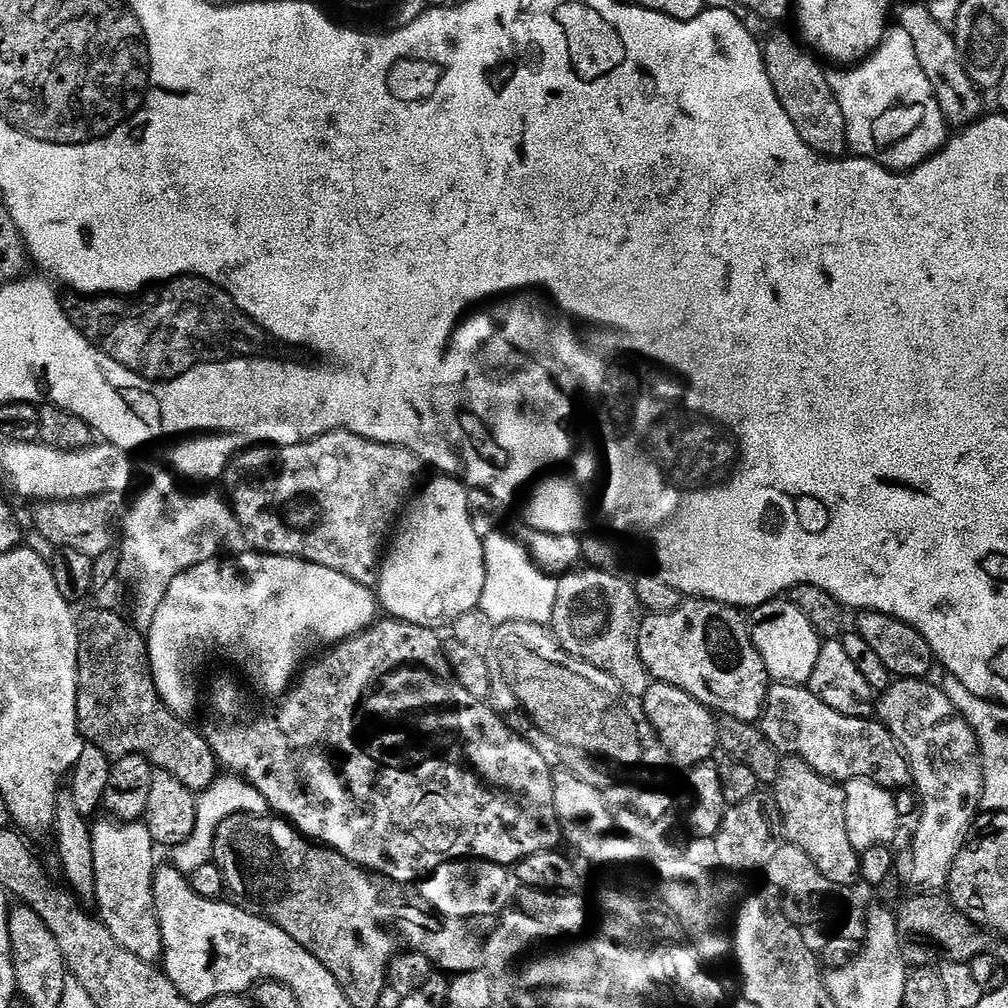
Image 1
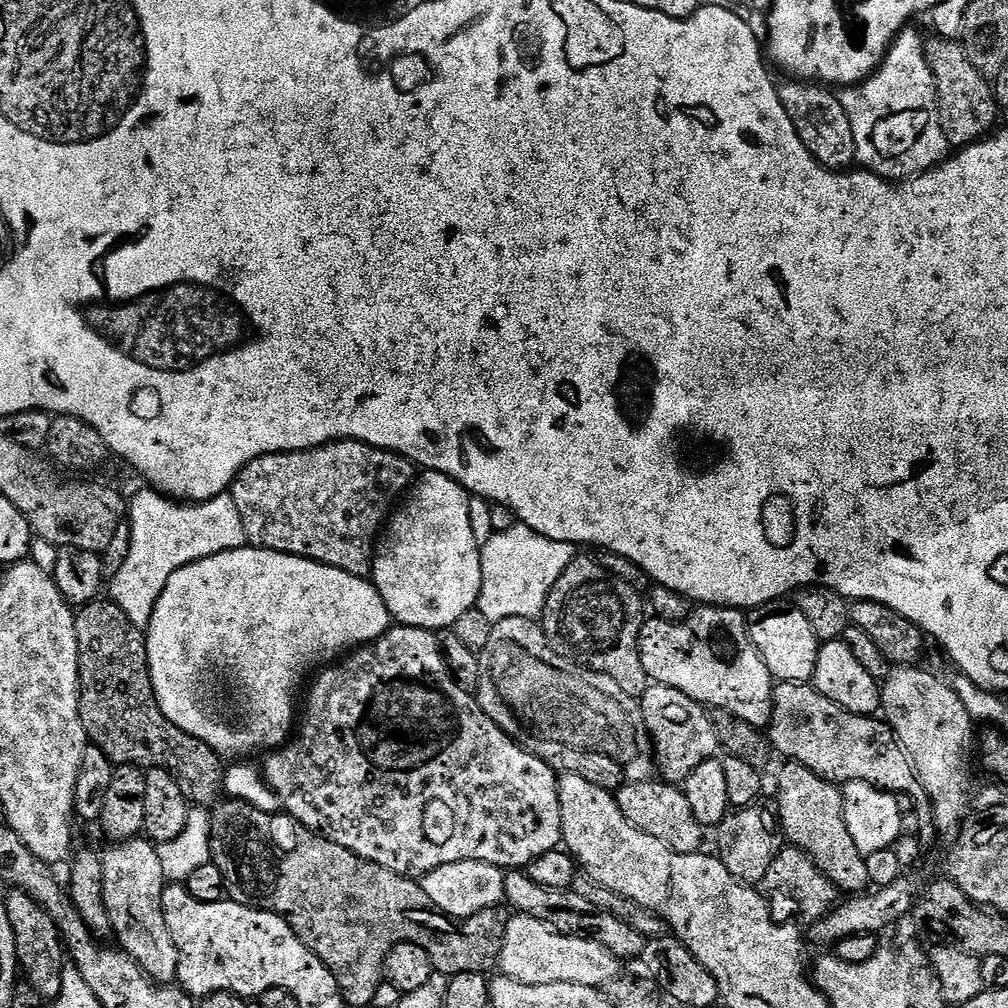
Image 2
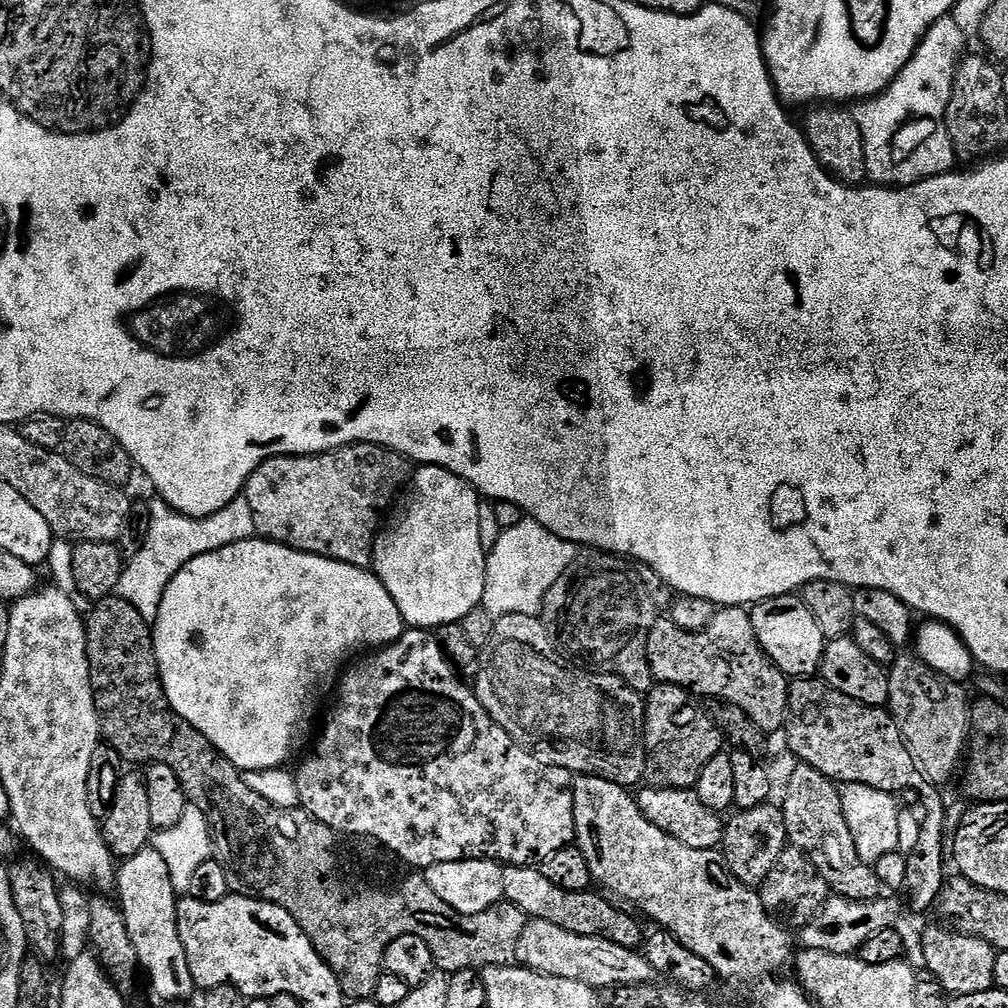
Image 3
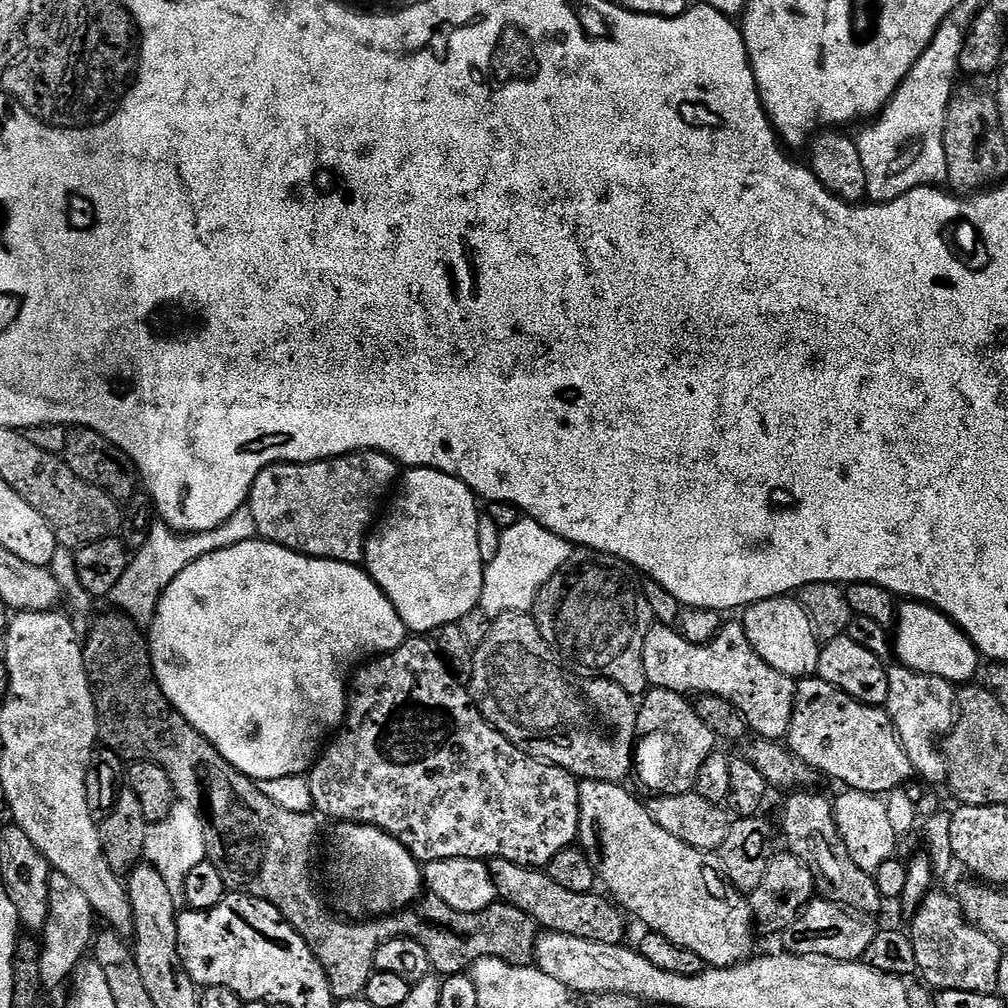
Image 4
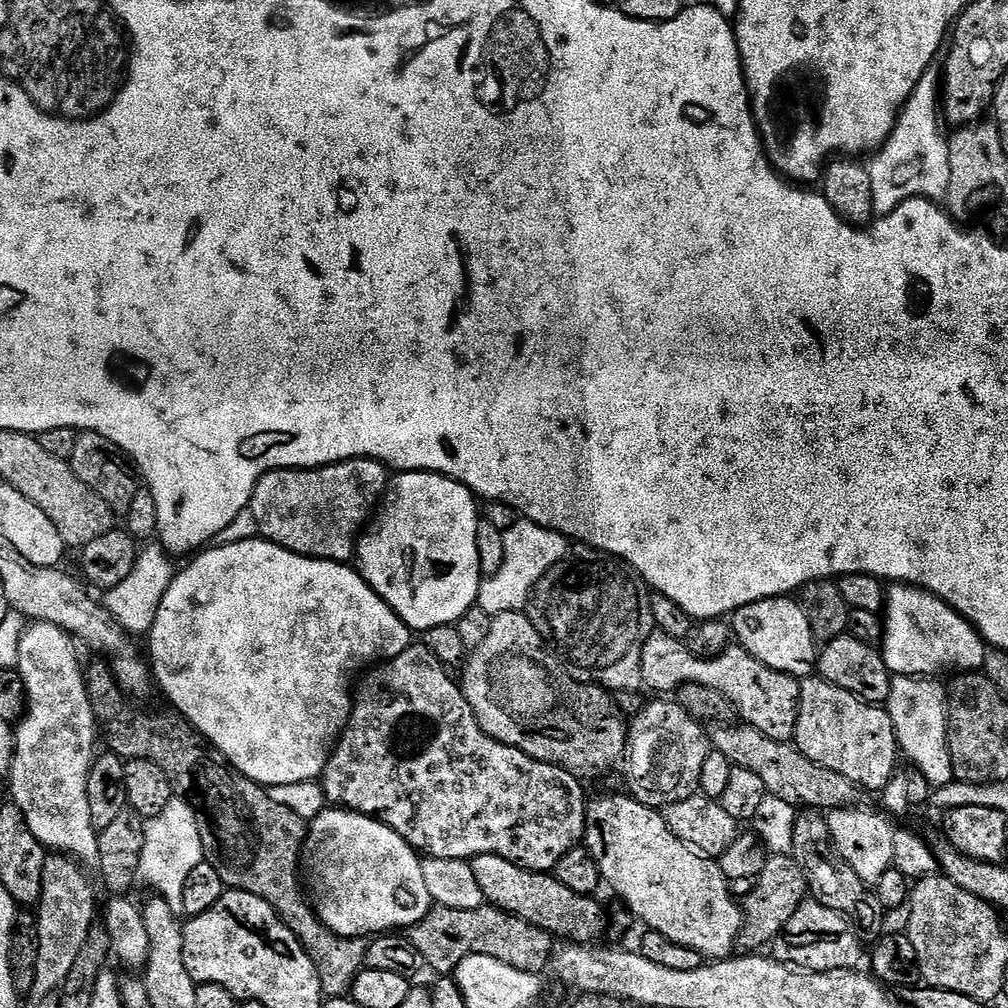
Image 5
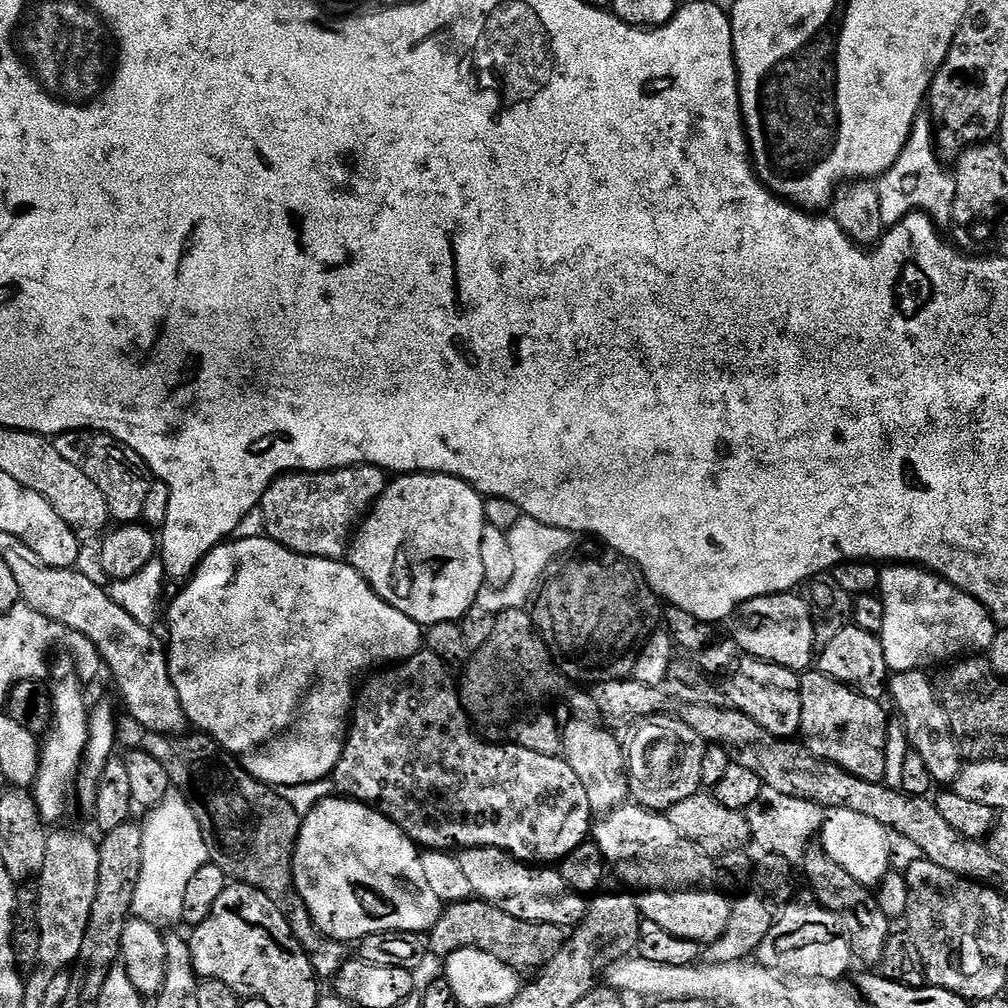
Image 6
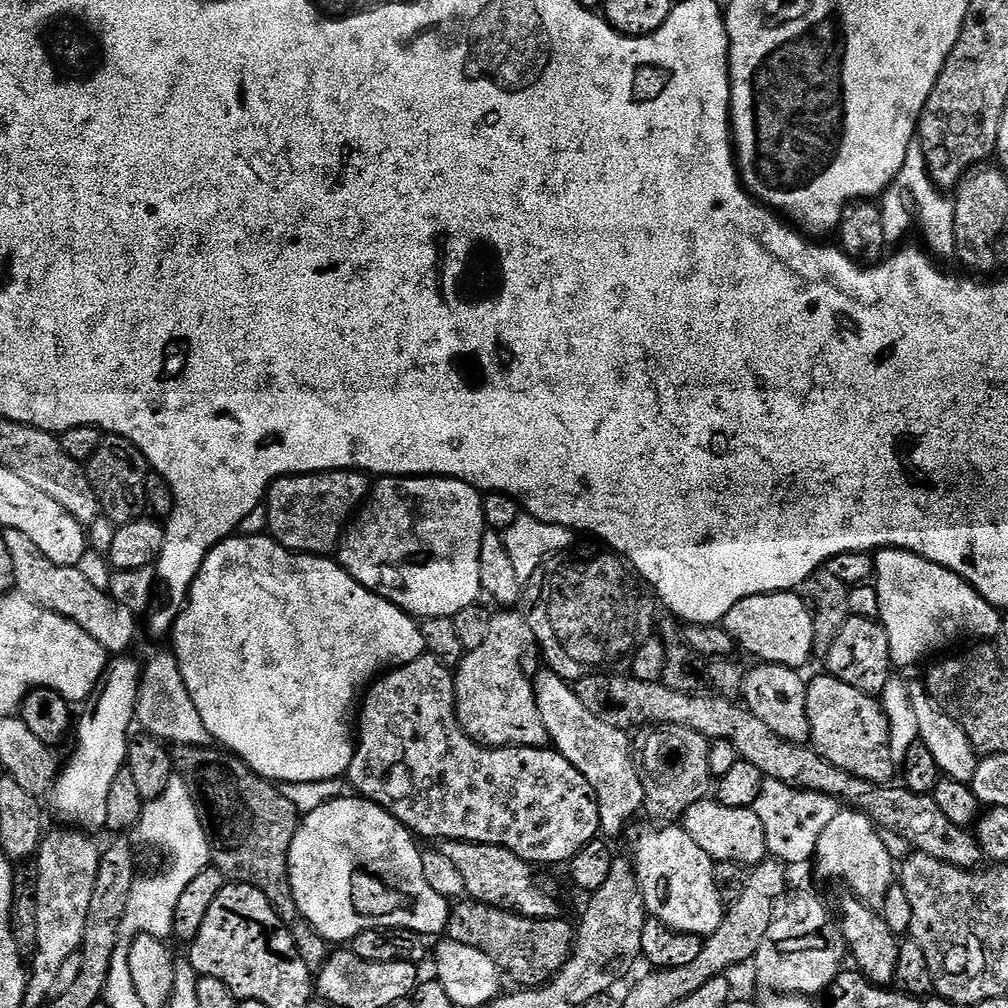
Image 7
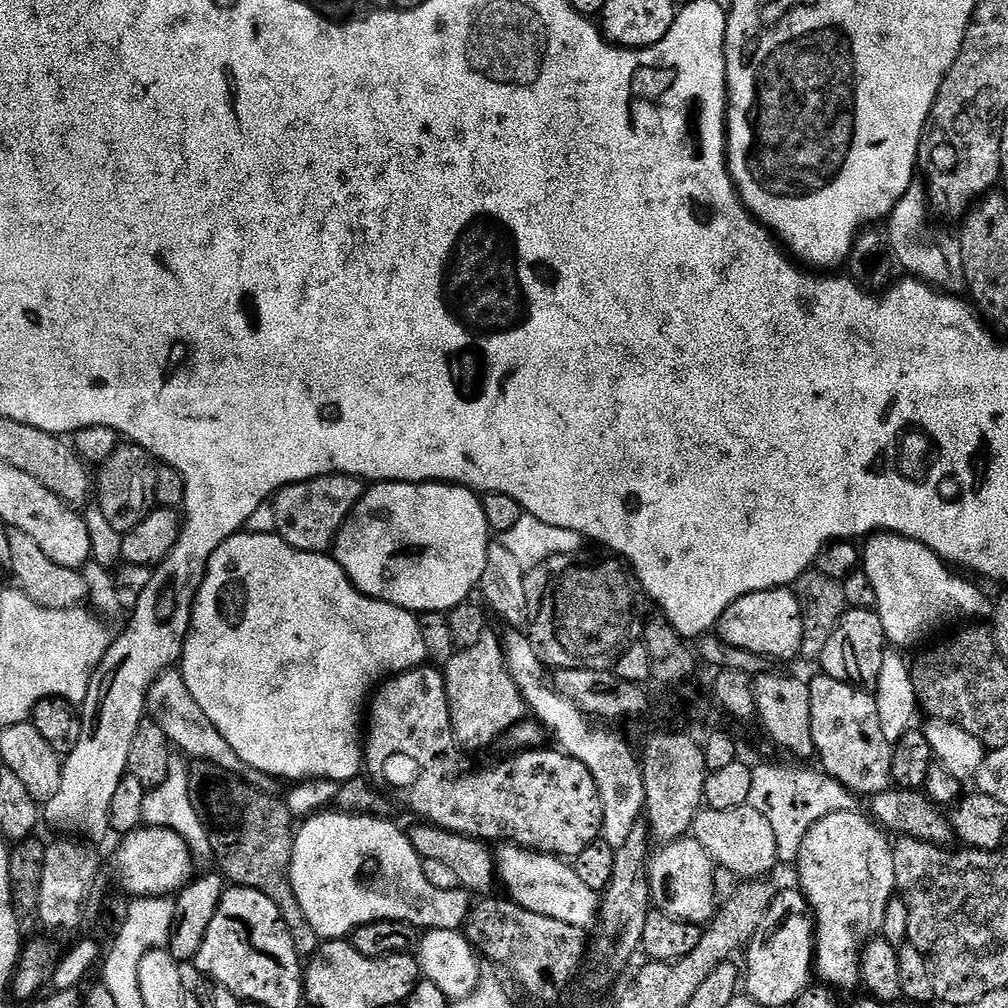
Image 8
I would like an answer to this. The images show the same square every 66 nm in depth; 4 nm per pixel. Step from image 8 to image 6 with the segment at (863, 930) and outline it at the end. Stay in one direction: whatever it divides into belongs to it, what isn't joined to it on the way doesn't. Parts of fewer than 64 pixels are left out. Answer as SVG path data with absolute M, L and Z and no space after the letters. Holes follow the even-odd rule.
M834 808L825 815L818 844L838 866L842 866L842 870L846 870L846 874L850 874L850 878L854 878L854 882L876 890L893 867L892 844L888 839L888 829L874 822L874 818L866 818L866 814L858 814L854 810Z

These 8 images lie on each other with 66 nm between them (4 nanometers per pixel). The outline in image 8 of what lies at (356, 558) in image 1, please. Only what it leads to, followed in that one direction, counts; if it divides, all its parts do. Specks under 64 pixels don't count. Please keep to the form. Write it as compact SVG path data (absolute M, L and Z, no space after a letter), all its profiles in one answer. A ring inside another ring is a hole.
M337 472L287 484L270 501L276 523L275 535L303 552L327 553L335 545L336 535L365 491L365 481L360 477Z

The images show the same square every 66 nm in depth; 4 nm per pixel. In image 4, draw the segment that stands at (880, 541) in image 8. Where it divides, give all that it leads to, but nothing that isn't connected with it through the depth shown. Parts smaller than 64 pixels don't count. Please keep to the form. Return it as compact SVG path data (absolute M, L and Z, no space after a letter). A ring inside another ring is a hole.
M904 602L899 605L894 621L894 656L910 671L937 676L955 686L975 681L972 679L982 665L982 657L972 645L972 639L939 610L923 602Z

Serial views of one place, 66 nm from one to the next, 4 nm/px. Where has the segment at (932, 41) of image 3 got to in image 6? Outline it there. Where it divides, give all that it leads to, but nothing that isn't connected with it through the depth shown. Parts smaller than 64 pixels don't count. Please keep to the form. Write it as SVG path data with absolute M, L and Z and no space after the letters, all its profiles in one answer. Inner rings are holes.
M921 114L916 118L902 154L898 154L898 160L878 180L878 198L882 201L882 222L885 226L902 222L902 218L906 218L911 212L925 212L937 228L947 229L946 226L952 224L954 214L956 177L944 167L945 161L936 151L931 119Z

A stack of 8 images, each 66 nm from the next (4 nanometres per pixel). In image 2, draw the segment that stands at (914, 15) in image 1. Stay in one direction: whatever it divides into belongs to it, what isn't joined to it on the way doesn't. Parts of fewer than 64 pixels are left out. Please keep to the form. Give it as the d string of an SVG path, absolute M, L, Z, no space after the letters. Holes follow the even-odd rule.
M943 38L935 39L925 43L924 57L936 79L936 106L940 113L940 125L949 145L959 150L967 144L983 140L997 127L996 93L989 77L974 70L970 58L966 58L959 43Z

